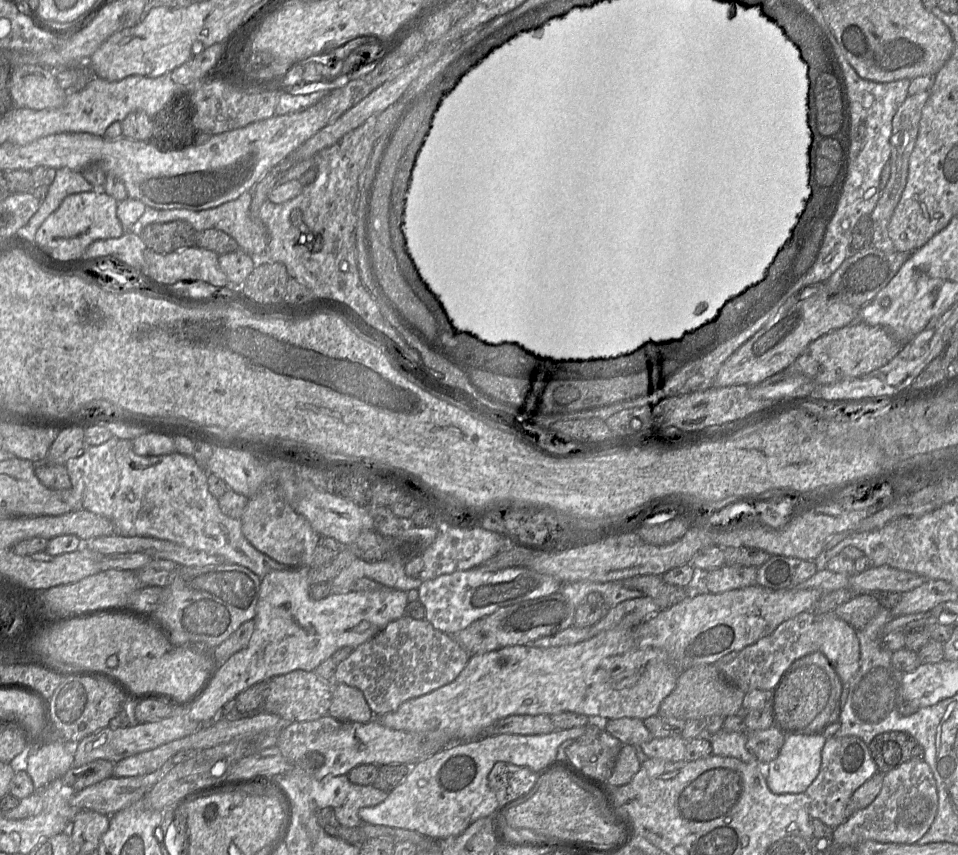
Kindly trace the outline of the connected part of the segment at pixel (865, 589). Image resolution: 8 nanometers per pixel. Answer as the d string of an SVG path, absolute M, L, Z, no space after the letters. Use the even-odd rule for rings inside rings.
M883 565L852 574L849 589L855 594L873 594L881 591L905 593L927 581L929 580L916 573Z

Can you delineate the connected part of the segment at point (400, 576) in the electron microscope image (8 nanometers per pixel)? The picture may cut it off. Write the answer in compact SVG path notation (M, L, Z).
M356 558L331 581L331 593L350 591L350 585L360 578L368 578L384 587L404 592L418 590L422 584L421 580L407 576L405 565L399 562L388 559L367 562Z

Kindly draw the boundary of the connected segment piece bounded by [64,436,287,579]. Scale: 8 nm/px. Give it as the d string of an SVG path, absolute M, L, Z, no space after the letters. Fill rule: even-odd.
M112 436L108 441L97 446L87 446L84 453L78 457L69 459L65 464L68 471L73 491L82 496L82 509L88 510L100 516L108 518L114 525L115 534L124 537L142 536L153 537L162 540L169 540L177 544L183 545L187 548L204 551L211 555L217 555L225 560L225 563L237 564L243 566L253 573L255 573L260 579L262 579L269 572L274 570L283 570L287 567L276 562L272 558L268 557L264 553L257 550L243 535L242 523L240 519L234 519L225 515L218 503L218 499L214 497L208 489L207 475L208 472L204 470L193 458L193 456L187 456L174 452L172 454L159 455L159 456L140 456L135 454L132 448L132 440L120 439Z

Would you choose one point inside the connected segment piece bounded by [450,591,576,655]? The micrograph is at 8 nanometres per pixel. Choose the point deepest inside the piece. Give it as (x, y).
(522, 623)

